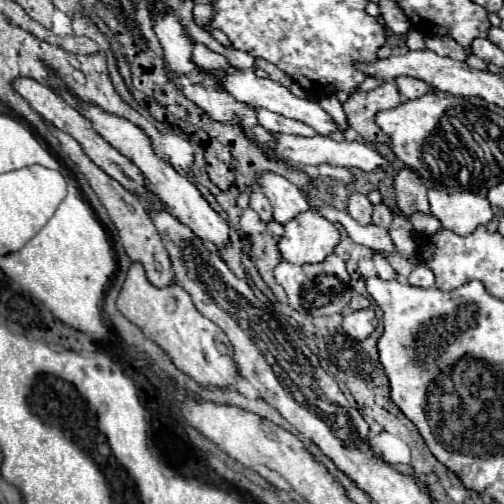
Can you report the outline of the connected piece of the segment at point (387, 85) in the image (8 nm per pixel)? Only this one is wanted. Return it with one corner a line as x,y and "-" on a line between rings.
385,81
375,89
361,93
355,91
343,103
349,127
353,127
365,141
371,143
387,143
387,135
375,125
375,113
381,109
391,109
401,103
401,95
395,81

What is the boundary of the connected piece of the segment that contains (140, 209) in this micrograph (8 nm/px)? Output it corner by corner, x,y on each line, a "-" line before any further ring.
47,123
47,127
49,127
49,131
53,133
53,137
57,137
57,141
61,143
61,149
65,151
65,155
77,165
77,169
85,175
85,179
87,179
87,183
91,185
91,189
97,193
99,201
103,203
103,207
107,209
111,221
115,223
115,227
117,227
117,231
119,231
119,237
121,237
121,243
123,243
123,247
125,247
125,253
131,257
131,261
143,263
145,273
147,273
147,279
149,279
153,285
165,287
165,285
173,283
175,275
173,275
173,267
171,267
169,255
167,255
167,251
165,251
165,247
163,247
163,241
161,241
161,237
159,237
159,233
157,233
153,221
151,221
149,215
147,215
145,203
143,203
133,191
125,189
119,181
115,181
115,179
109,177
103,169
99,169
99,167
85,155
85,151
81,149
81,145
79,145
71,135
67,135
65,131
53,127
51,123

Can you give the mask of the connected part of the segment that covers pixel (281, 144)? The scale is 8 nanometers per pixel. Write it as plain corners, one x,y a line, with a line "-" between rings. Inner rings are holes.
271,133
275,139
275,147
273,153
297,167
309,167
309,165
321,165
321,163
329,163
329,165
343,165
343,167
359,167
363,171
373,171
377,167
385,167
387,159
381,157
373,147
359,143
359,141
335,141
331,137
323,137
323,135
315,135
315,137
299,137
299,135
281,135
281,133

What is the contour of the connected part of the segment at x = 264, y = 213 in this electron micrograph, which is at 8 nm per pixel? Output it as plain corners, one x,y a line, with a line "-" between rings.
255,189
255,191
251,193
249,207
251,207
253,211
257,211
257,213
259,213
259,217
261,217
263,221
271,221
271,219
273,219
271,205
269,205
269,201
267,201
267,197
263,195
263,191
261,191
261,189

